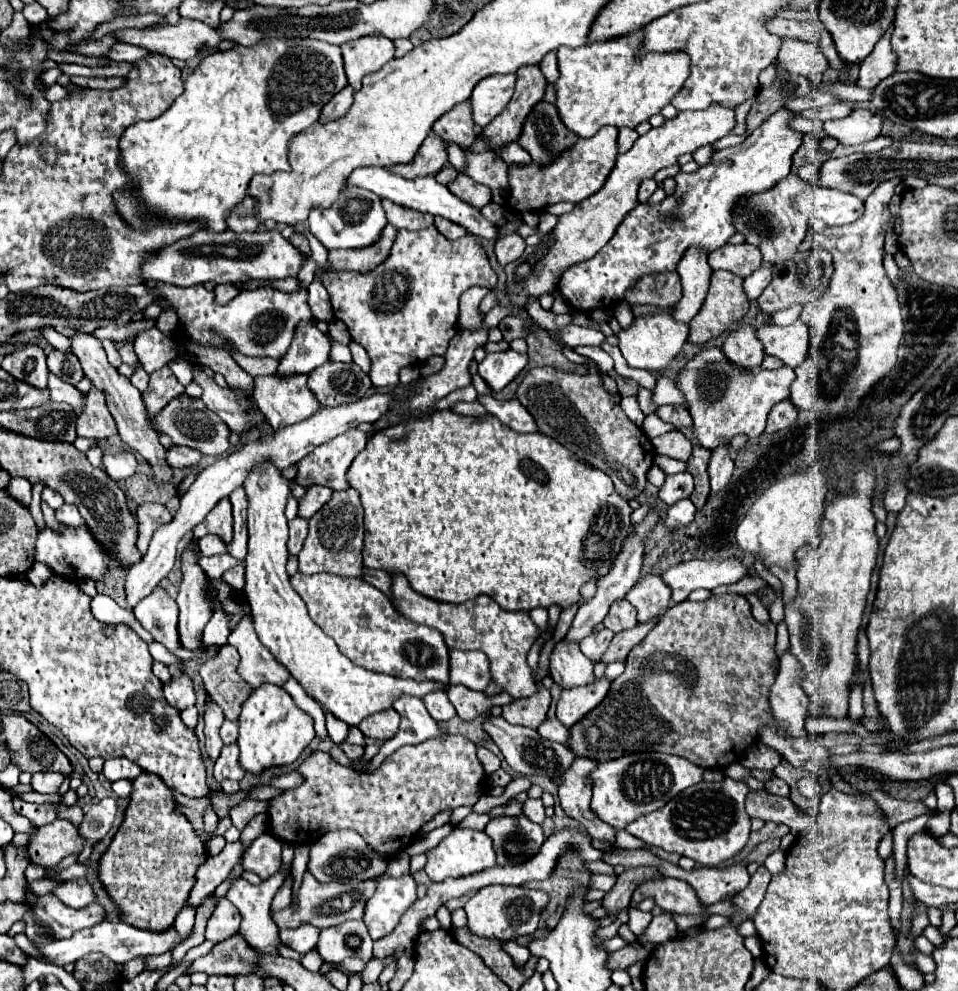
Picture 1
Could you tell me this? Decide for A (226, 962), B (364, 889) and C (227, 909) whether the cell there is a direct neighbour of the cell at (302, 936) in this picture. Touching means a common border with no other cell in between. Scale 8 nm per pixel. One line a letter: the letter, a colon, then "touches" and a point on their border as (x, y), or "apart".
A: apart
B: touches (300, 923)
C: apart

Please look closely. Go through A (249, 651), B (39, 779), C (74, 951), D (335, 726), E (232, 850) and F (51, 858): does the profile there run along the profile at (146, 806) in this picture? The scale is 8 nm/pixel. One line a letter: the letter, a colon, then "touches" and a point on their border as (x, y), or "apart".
A: apart
B: apart
C: touches (145, 928)
D: apart
E: touches (195, 879)
F: apart

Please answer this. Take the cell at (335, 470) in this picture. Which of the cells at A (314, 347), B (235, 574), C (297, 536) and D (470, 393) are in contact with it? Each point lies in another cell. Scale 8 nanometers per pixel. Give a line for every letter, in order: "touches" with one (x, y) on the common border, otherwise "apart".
A: apart
B: apart
C: apart
D: apart

